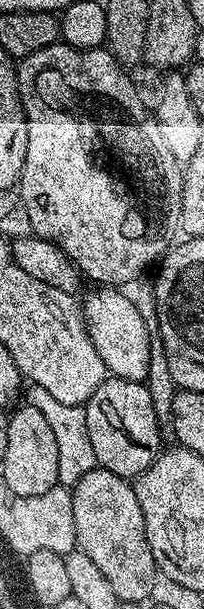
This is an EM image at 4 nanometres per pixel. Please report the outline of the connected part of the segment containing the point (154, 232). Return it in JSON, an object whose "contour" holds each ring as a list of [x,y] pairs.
{"contour":[[[58,42],[43,50],[35,50],[35,54],[24,57],[16,65],[17,89],[21,95],[21,105],[25,111],[27,122],[27,158],[23,166],[23,174],[19,181],[19,191],[23,203],[27,205],[27,214],[31,217],[33,235],[49,240],[55,244],[77,267],[86,281],[94,280],[97,286],[120,286],[131,279],[140,277],[148,264],[156,265],[161,257],[169,251],[178,235],[181,226],[181,182],[182,165],[171,154],[157,125],[156,115],[145,109],[133,80],[128,76],[120,60],[109,51],[108,47],[73,48],[70,44]]]}

